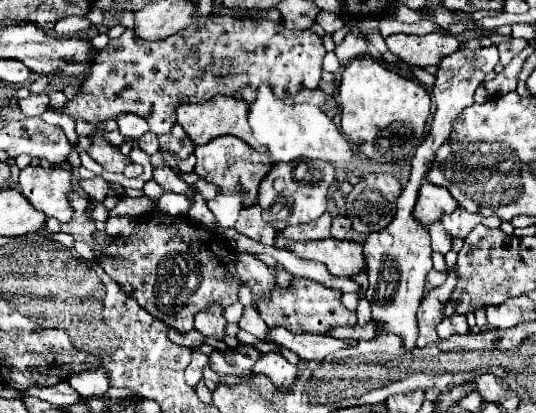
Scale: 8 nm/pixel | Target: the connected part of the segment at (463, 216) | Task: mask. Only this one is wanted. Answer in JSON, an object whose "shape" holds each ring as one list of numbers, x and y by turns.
{"shape":[[456,209,454,213,450,215,444,214,440,222,443,224,447,233,454,238,465,239,470,231,478,224,482,223,489,228,499,228,502,224,501,219,498,217,492,217,492,219,486,219,478,213,468,213,465,210,460,211]]}

